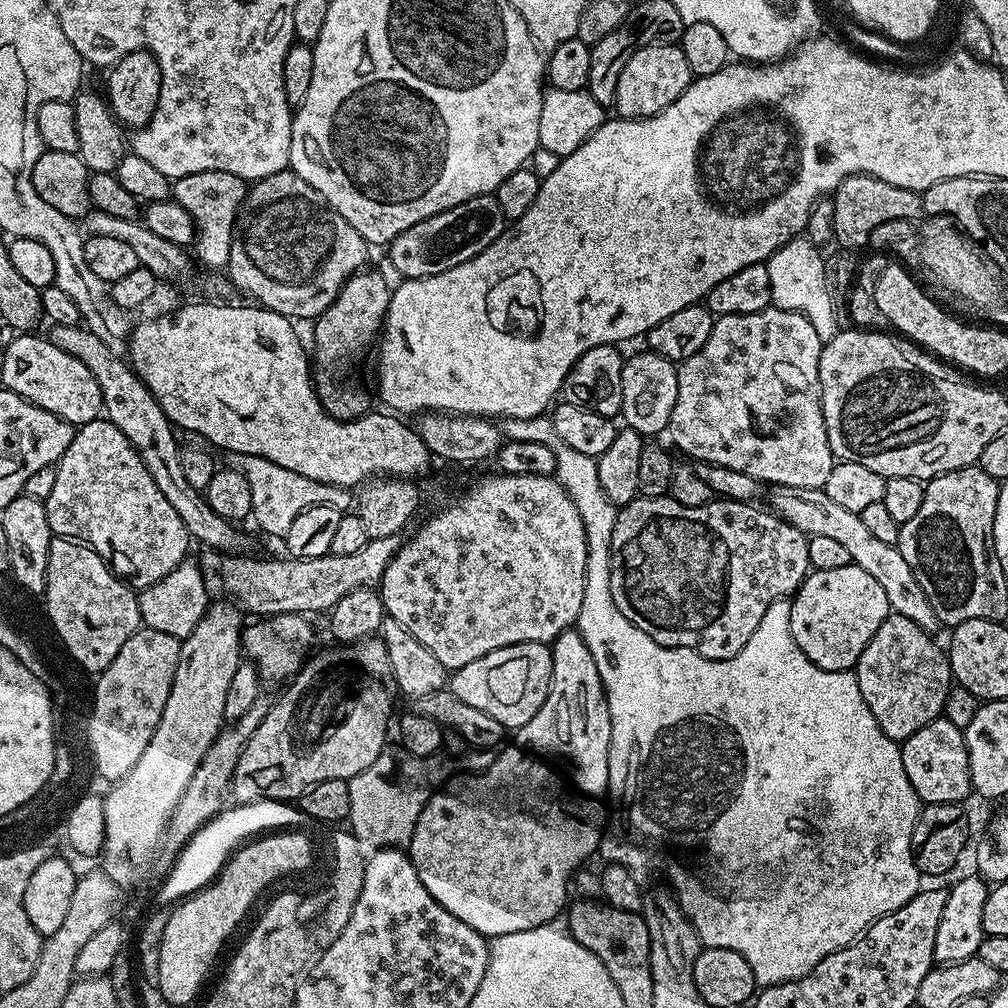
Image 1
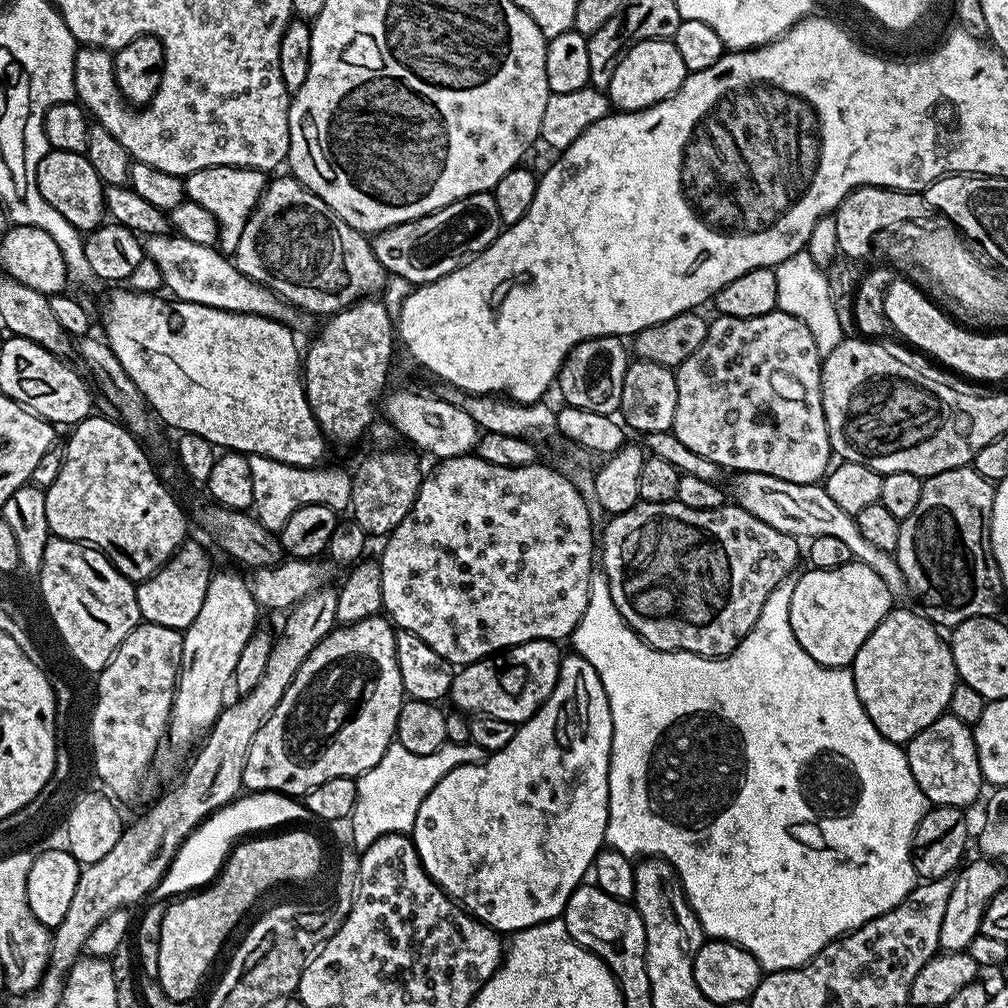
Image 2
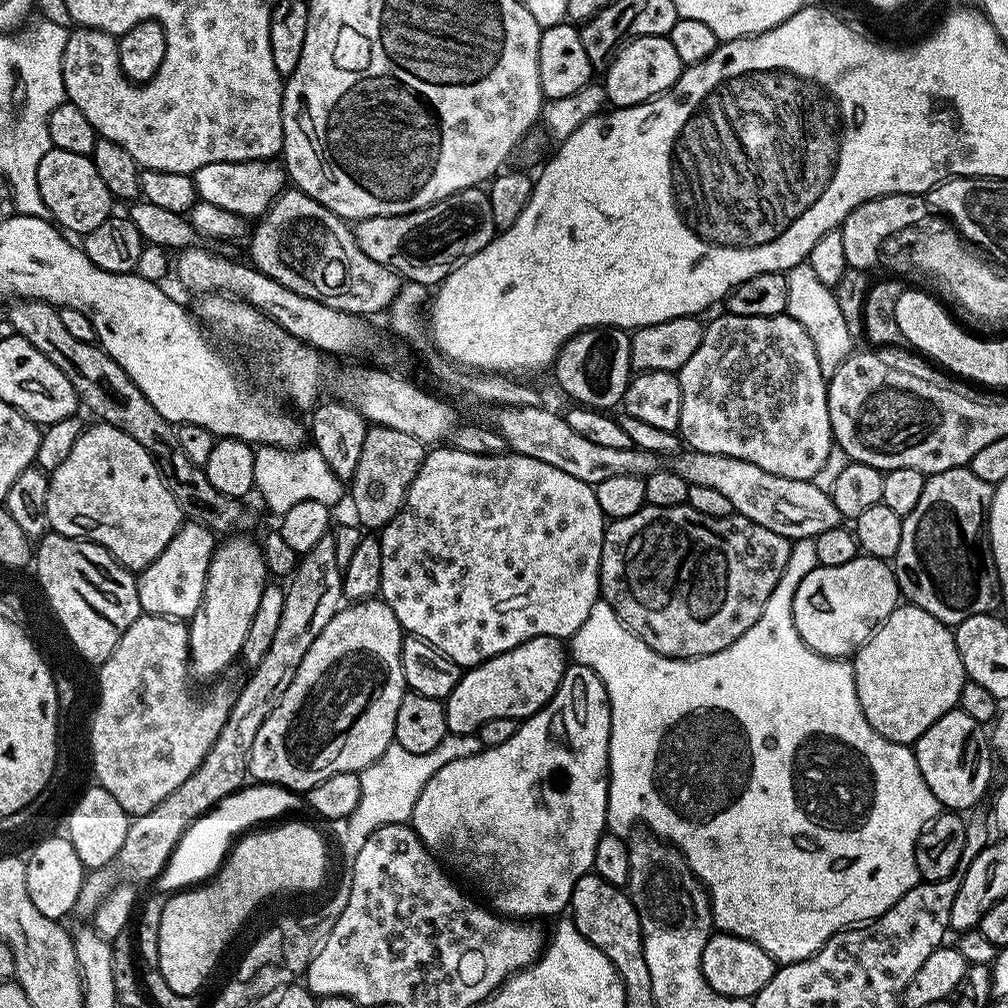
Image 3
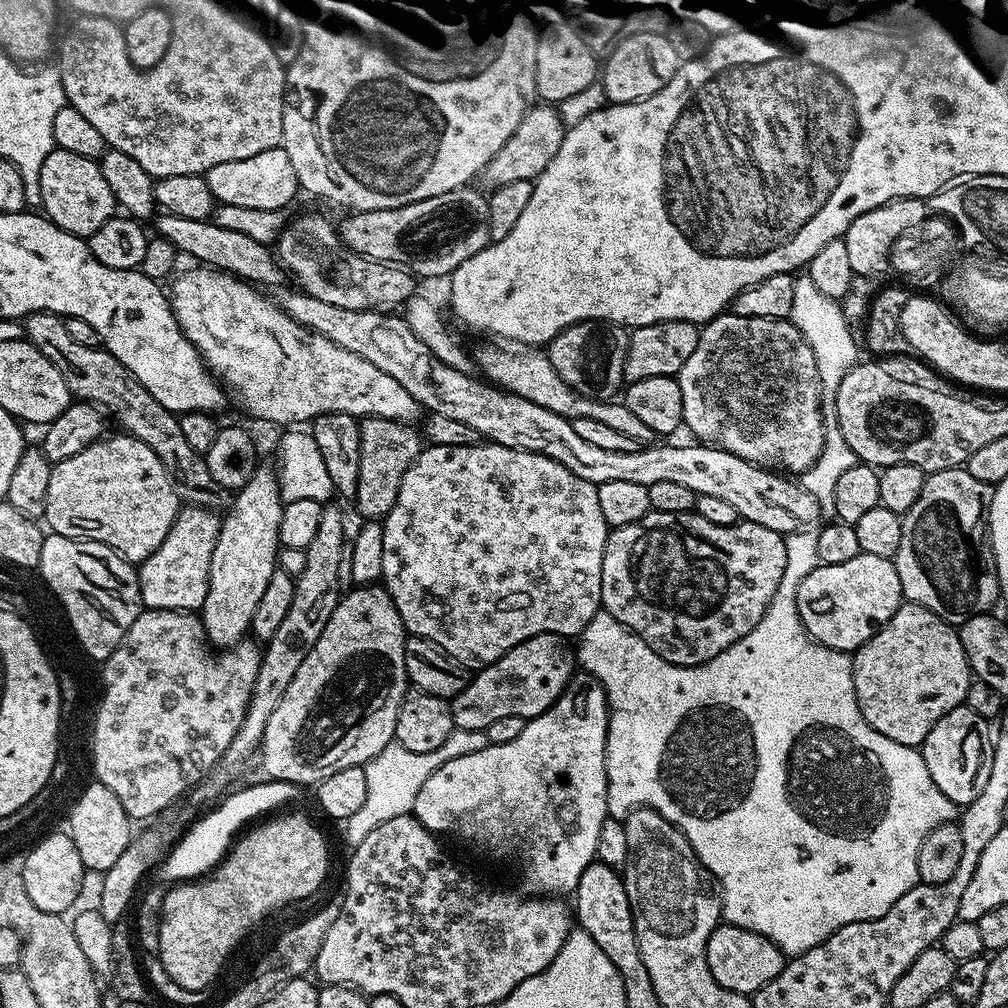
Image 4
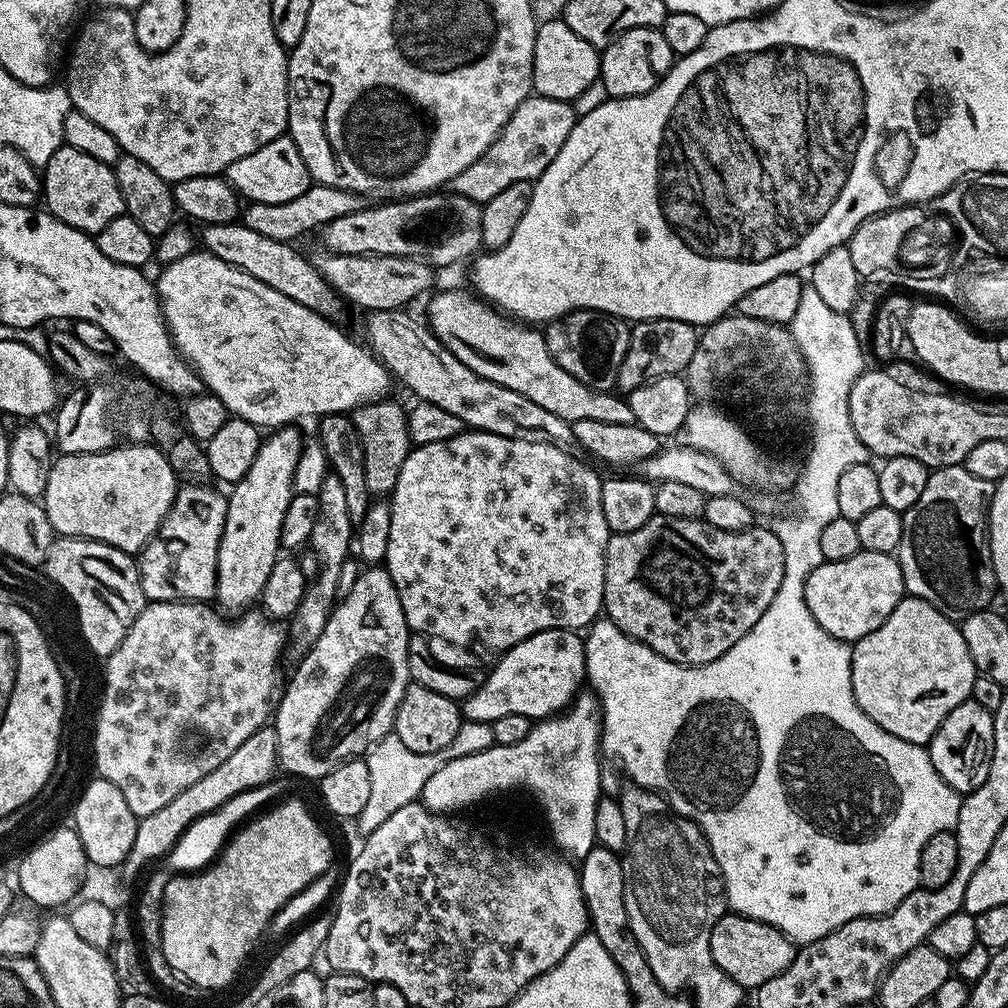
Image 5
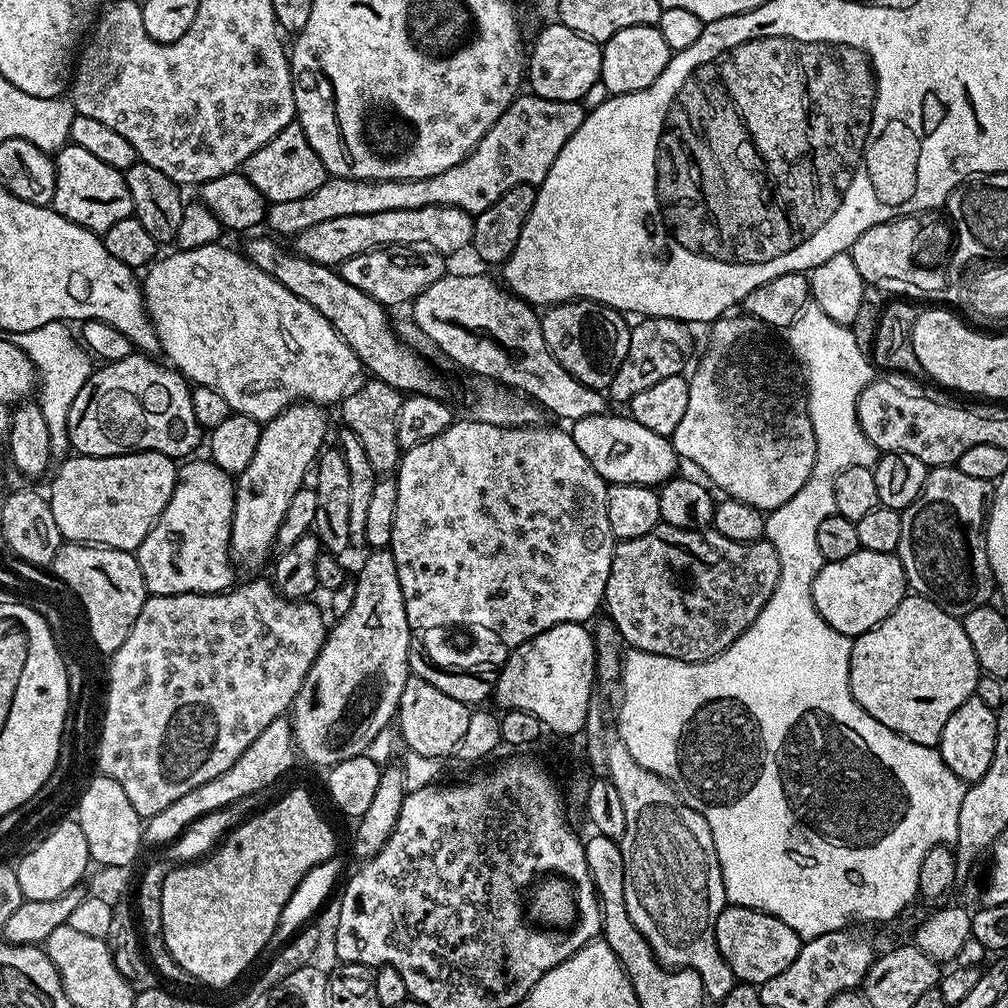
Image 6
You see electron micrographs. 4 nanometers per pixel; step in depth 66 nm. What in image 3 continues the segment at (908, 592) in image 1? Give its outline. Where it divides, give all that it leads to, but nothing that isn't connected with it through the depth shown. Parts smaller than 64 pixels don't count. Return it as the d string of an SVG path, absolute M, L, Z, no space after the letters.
M691 450L671 457L670 467L689 485L714 486L730 502L735 515L750 518L750 522L758 522L758 526L766 526L766 530L774 530L787 540L815 538L827 528L841 527L842 517L831 495L811 480L778 478L778 474L766 474L766 470L754 466L754 462L742 462L742 458Z

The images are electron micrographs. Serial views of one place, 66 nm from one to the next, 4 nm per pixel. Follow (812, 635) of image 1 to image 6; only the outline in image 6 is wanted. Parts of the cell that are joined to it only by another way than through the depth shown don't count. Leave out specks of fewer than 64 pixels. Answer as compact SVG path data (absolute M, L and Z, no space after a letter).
M861 548L850 554L850 558L830 560L820 567L814 578L812 597L818 614L822 614L829 628L855 638L881 624L901 604L908 591L908 579L899 555L878 554Z

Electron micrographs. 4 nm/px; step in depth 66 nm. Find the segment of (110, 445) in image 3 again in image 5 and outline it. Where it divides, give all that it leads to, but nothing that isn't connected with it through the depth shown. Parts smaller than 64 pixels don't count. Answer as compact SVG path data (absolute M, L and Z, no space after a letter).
M148 442L142 444L125 444L111 448L105 452L95 452L94 454L74 454L73 456L57 455L52 462L50 478L46 478L46 490L42 497L42 503L46 510L46 518L50 518L50 526L57 537L77 536L80 540L97 540L103 544L114 546L123 552L139 554L139 552L151 542L152 536L160 528L160 523L166 518L166 514L170 510L170 506L176 497L177 487L178 477L176 472L172 469L167 456L160 451L159 447L153 446Z

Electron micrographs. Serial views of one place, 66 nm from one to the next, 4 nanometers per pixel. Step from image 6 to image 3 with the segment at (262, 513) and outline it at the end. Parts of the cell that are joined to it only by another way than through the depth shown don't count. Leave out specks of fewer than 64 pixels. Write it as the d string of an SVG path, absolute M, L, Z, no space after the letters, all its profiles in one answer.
M236 534L217 547L212 556L210 570L206 578L206 590L202 594L200 608L188 624L190 654L188 663L193 677L212 680L219 672L224 672L232 663L237 663L242 642L250 630L250 621L258 611L258 601L262 590L269 583L270 573L264 561L264 550L246 537Z

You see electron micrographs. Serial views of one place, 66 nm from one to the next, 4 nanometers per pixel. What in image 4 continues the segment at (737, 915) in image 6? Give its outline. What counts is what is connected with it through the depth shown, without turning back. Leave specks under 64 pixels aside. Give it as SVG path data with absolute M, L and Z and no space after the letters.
M727 922L716 925L706 942L704 953L710 974L714 974L714 982L718 982L718 986L726 986L726 990L734 990L747 997L762 990L770 978L778 978L786 963L785 953L774 946L770 938L762 938L762 934L754 934L754 930L739 928Z

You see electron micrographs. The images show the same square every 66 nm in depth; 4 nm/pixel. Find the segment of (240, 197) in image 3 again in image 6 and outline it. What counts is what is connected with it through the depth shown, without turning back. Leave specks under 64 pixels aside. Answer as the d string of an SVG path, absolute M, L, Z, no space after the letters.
M293 122L283 128L266 146L262 146L242 166L242 173L264 196L266 201L277 204L290 202L290 198L306 198L324 181L329 174L322 166L322 158L314 154L310 142L305 138L300 125Z

